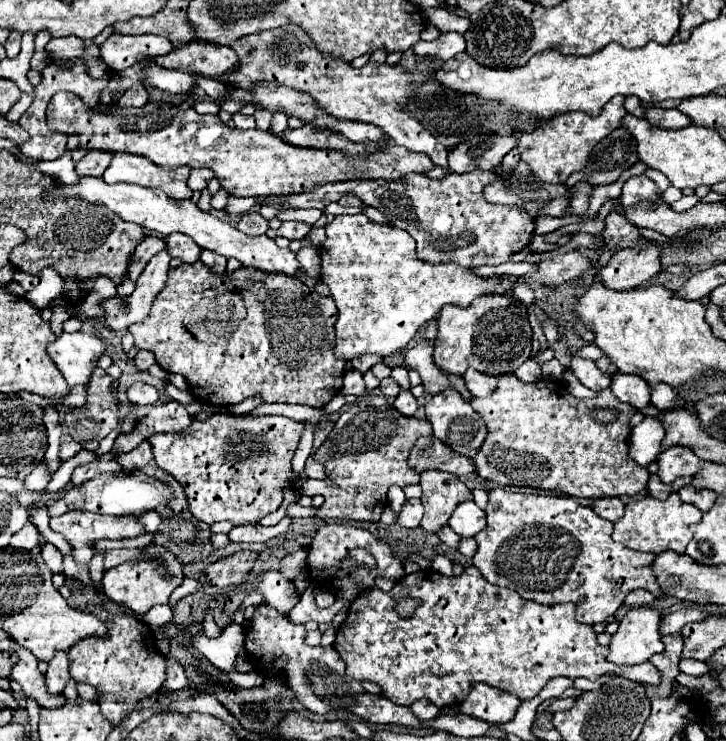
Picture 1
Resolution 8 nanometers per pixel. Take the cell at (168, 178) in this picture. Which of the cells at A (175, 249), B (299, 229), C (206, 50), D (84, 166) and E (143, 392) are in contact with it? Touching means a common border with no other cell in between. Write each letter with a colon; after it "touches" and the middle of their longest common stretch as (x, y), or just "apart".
A: apart
B: apart
C: apart
D: touches (108, 165)
E: apart

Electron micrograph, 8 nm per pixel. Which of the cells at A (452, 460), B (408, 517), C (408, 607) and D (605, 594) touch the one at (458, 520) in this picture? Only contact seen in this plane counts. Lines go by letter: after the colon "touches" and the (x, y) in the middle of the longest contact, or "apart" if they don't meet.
A: apart
B: apart
C: apart
D: touches (486, 523)

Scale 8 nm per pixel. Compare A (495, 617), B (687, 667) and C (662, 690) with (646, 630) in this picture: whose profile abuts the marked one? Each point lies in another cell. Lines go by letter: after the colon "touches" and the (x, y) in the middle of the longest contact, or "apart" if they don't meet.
A: touches (621, 664)
B: apart
C: touches (663, 648)

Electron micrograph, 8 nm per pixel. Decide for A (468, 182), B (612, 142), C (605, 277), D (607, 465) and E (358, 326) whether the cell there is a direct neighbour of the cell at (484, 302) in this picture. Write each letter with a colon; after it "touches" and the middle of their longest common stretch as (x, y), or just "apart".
A: apart
B: apart
C: apart
D: touches (504, 374)
E: touches (463, 306)

